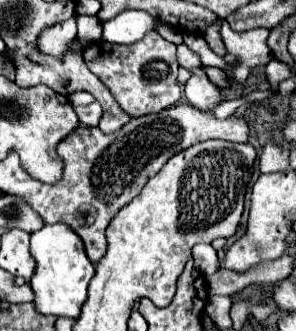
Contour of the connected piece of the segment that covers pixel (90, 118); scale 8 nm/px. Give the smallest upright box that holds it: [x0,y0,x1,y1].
[74,101,102,127]

